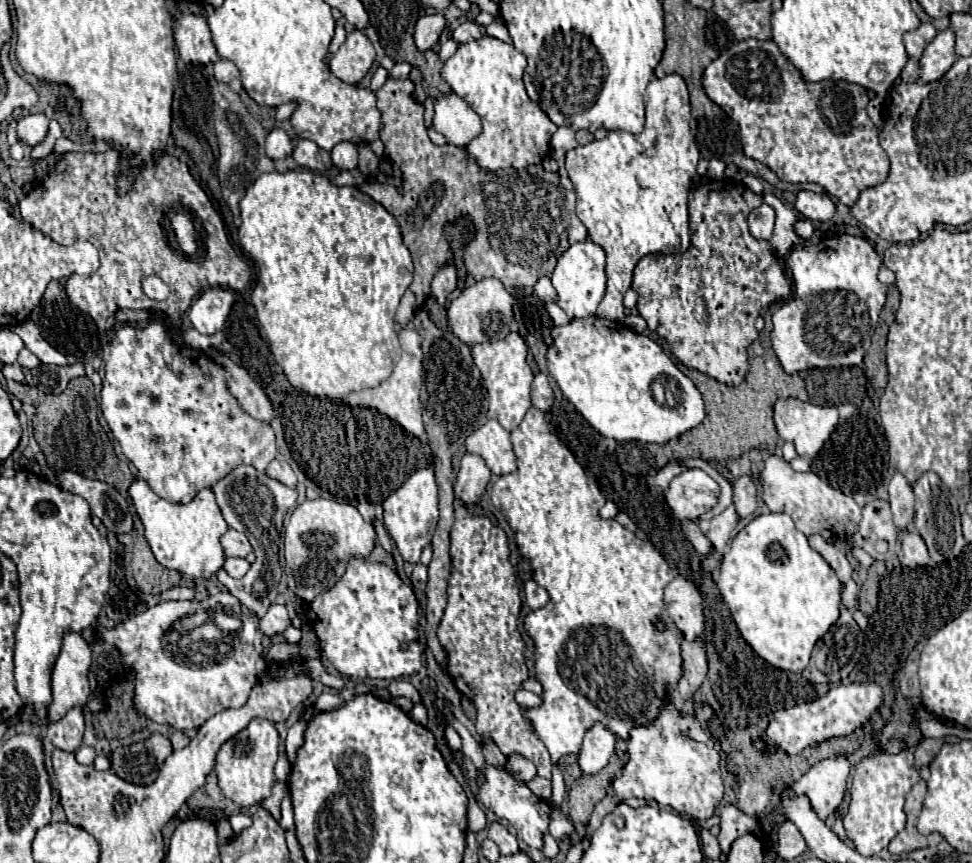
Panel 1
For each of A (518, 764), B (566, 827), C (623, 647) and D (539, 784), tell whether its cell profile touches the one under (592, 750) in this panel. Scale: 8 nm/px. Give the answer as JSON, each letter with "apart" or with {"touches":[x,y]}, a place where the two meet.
{"A":"apart","B":"apart","C":{"touches":[591,726]},"D":"apart"}

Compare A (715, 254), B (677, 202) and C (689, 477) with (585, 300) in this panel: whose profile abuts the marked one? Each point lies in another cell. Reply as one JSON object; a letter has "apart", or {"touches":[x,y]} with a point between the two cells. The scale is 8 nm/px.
{"A":"apart","B":{"touches":[604,269]},"C":"apart"}

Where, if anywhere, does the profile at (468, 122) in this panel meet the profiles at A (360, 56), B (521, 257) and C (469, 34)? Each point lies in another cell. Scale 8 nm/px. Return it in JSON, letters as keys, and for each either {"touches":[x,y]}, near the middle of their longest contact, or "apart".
{"A":"apart","B":{"touches":[455,145]},"C":"apart"}

